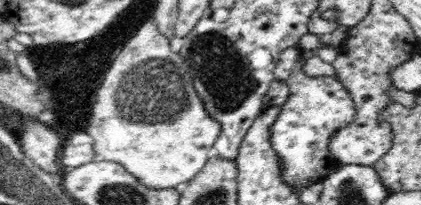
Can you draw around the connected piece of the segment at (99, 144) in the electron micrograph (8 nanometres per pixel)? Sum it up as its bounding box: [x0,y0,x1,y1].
[85,18,220,189]

